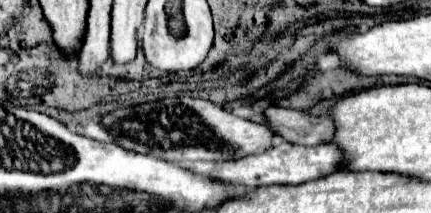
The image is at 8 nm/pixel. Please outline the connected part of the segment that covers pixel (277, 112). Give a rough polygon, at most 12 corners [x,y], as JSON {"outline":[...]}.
{"outline":[[288,107],[266,111],[270,127],[298,145],[332,141],[336,127]]}

